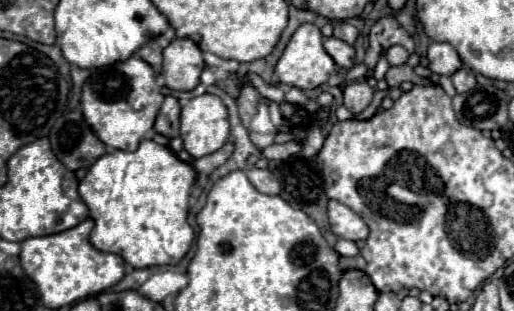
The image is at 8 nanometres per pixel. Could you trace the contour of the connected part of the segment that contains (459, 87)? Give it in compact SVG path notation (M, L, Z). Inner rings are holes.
M461 68L461 70L457 70L457 72L451 76L451 80L453 80L453 86L455 86L457 94L461 94L461 92L469 92L469 90L473 90L475 84L477 84L477 80L475 80L475 72L469 70L469 68Z

